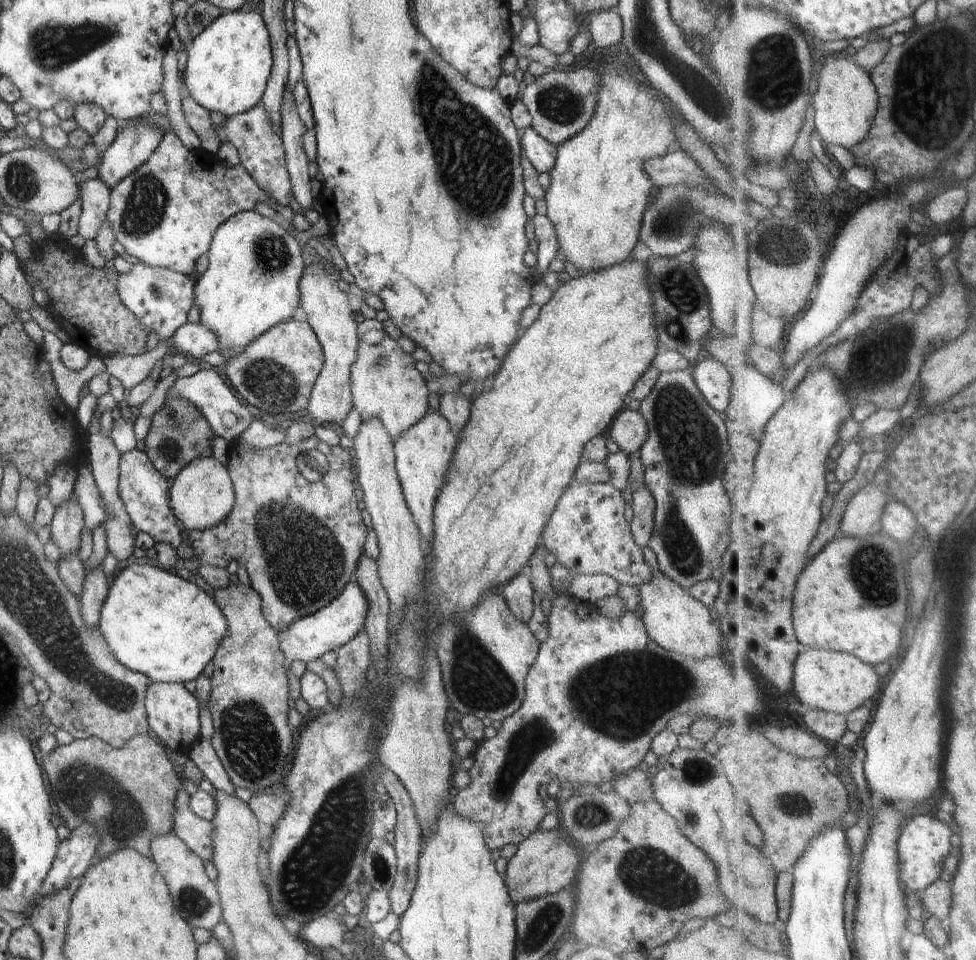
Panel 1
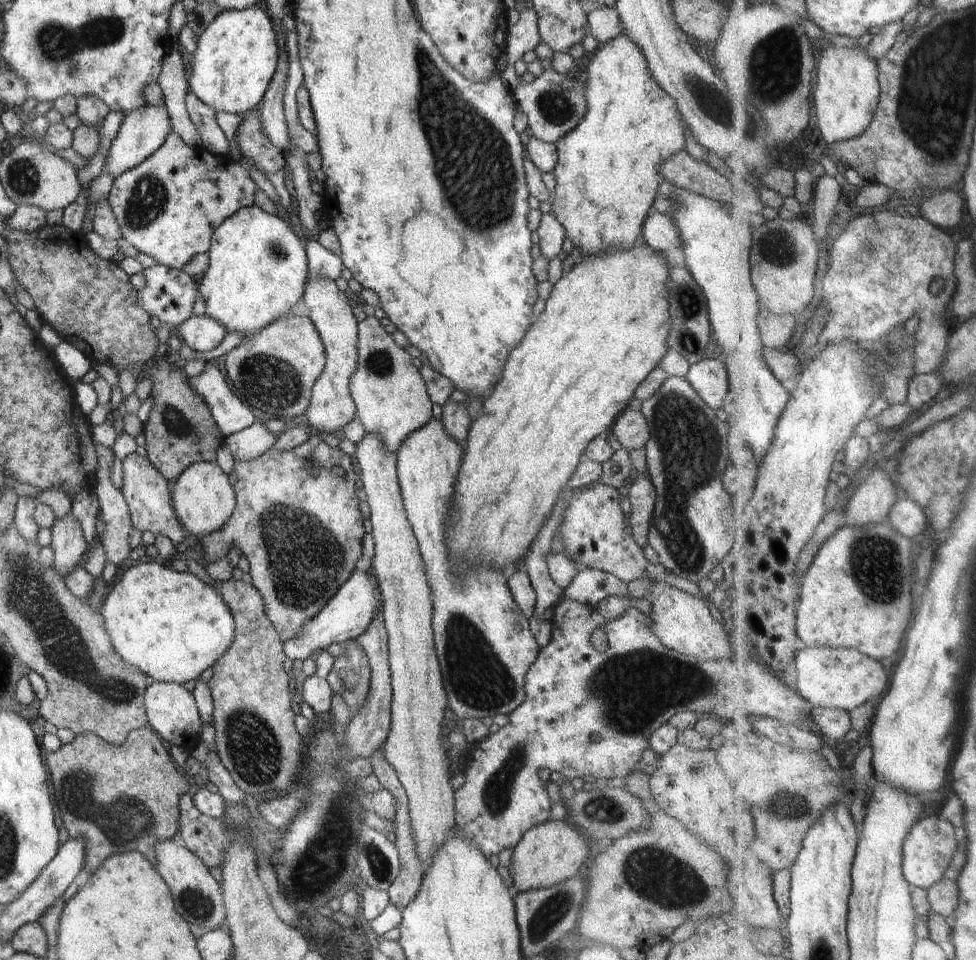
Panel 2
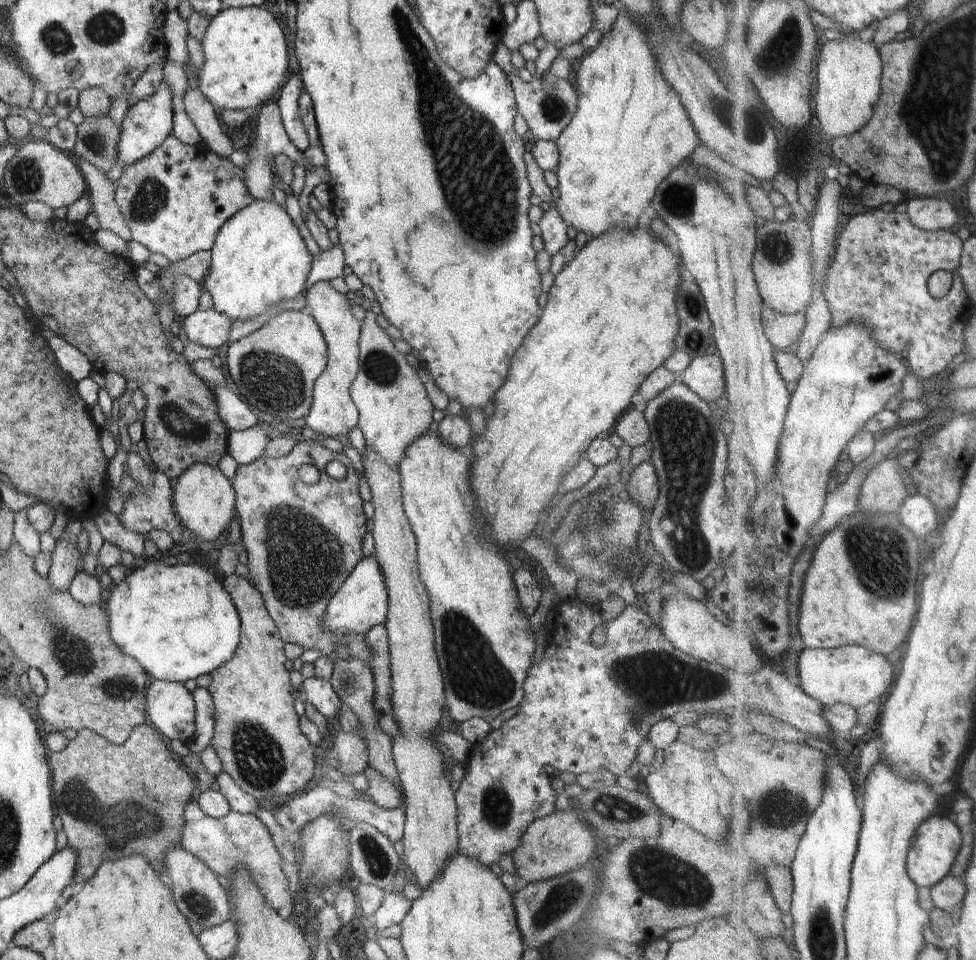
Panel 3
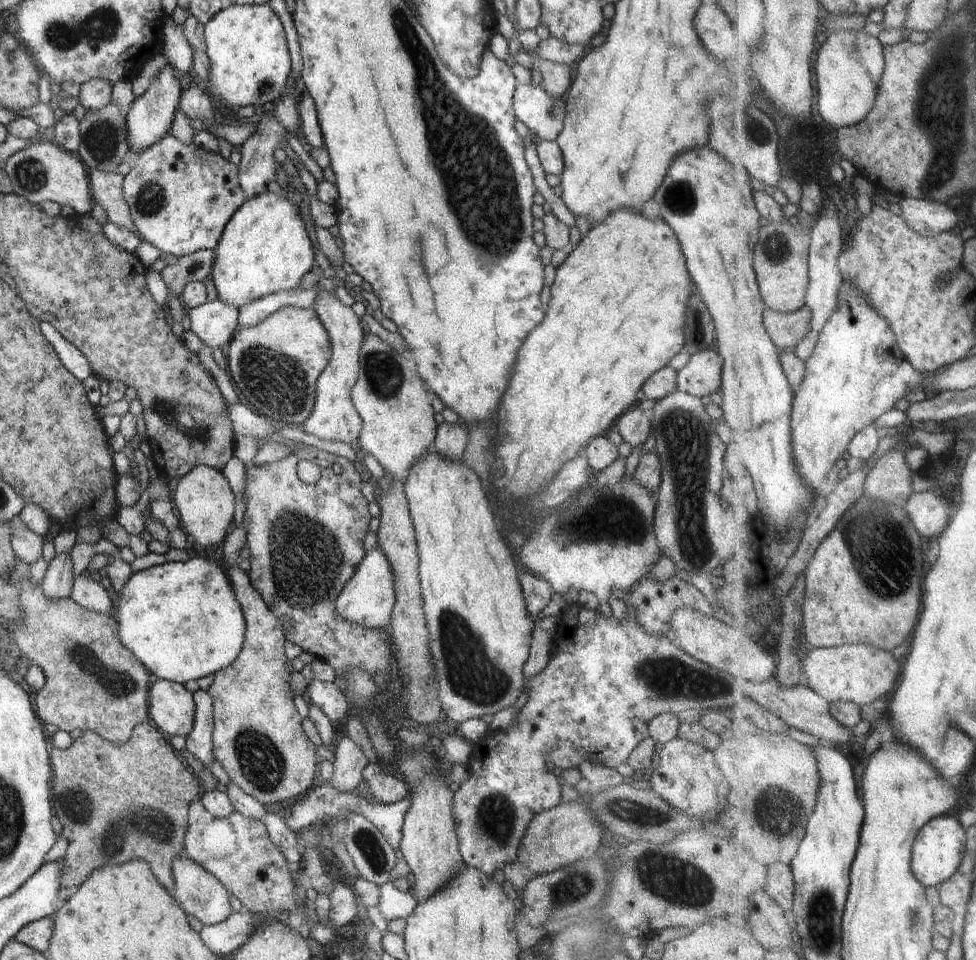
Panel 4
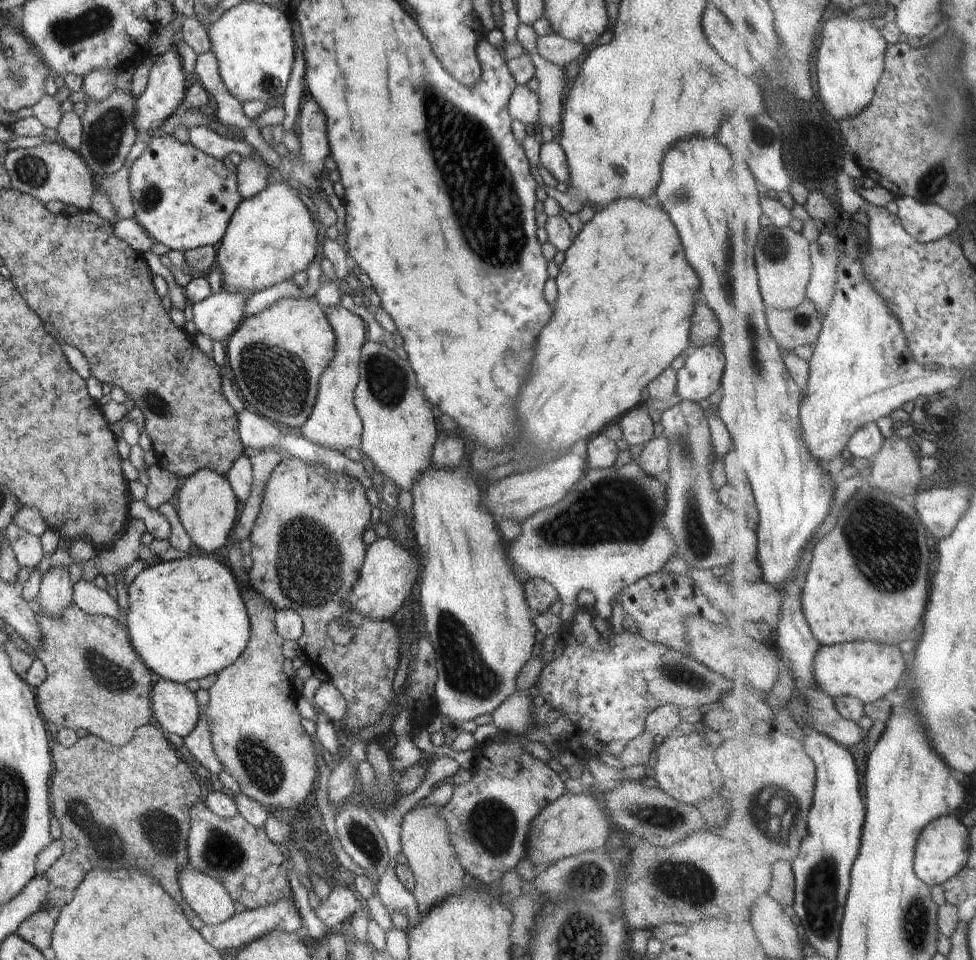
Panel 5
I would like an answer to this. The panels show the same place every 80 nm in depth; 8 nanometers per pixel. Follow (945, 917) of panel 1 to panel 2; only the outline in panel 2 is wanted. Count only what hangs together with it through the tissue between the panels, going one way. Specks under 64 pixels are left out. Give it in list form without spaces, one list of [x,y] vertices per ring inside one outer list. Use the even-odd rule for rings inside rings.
[[[945,876],[938,884],[928,890],[932,914],[942,914],[953,927],[957,923],[958,900],[960,900],[958,884],[959,882],[950,880]]]

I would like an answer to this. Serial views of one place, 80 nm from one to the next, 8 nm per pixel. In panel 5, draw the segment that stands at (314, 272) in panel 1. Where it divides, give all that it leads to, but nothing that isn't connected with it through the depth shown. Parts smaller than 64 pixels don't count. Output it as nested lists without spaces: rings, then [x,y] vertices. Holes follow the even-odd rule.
[[[341,305],[338,308],[325,308],[325,310],[326,318],[332,324],[334,334],[336,334],[336,352],[334,360],[320,376],[314,410],[298,433],[309,442],[332,451],[358,449],[361,444],[363,425],[354,405],[354,392],[359,382],[358,370],[362,346],[366,342],[367,324],[360,316],[349,312]]]

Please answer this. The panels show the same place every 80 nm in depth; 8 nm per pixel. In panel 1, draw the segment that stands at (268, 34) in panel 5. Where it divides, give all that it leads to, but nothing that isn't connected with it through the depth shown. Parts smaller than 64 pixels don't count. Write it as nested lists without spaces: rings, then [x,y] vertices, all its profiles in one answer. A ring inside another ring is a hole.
[[[250,10],[227,11],[212,21],[198,36],[193,38],[187,48],[188,60],[184,70],[183,84],[187,95],[192,97],[202,108],[209,112],[218,112],[225,117],[244,114],[261,102],[268,77],[271,73],[273,58],[271,55],[270,39],[261,14]]]

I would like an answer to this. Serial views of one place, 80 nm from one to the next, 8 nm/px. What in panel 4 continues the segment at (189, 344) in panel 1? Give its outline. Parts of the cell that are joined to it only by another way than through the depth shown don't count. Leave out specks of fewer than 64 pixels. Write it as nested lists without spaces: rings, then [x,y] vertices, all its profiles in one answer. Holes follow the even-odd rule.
[[[218,298],[186,311],[192,331],[205,345],[217,349],[228,344],[238,326],[239,309]]]

